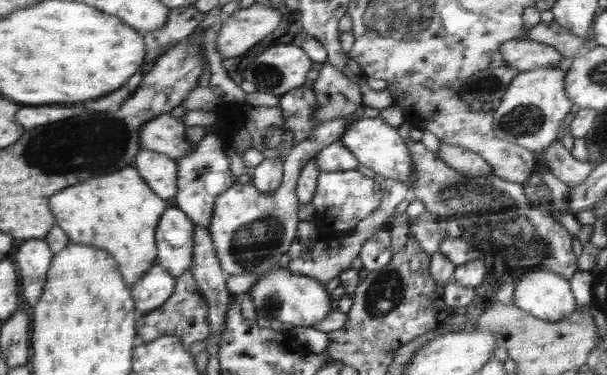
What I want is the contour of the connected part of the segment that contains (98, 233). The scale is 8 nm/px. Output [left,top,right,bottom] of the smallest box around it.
[48,165,170,285]

